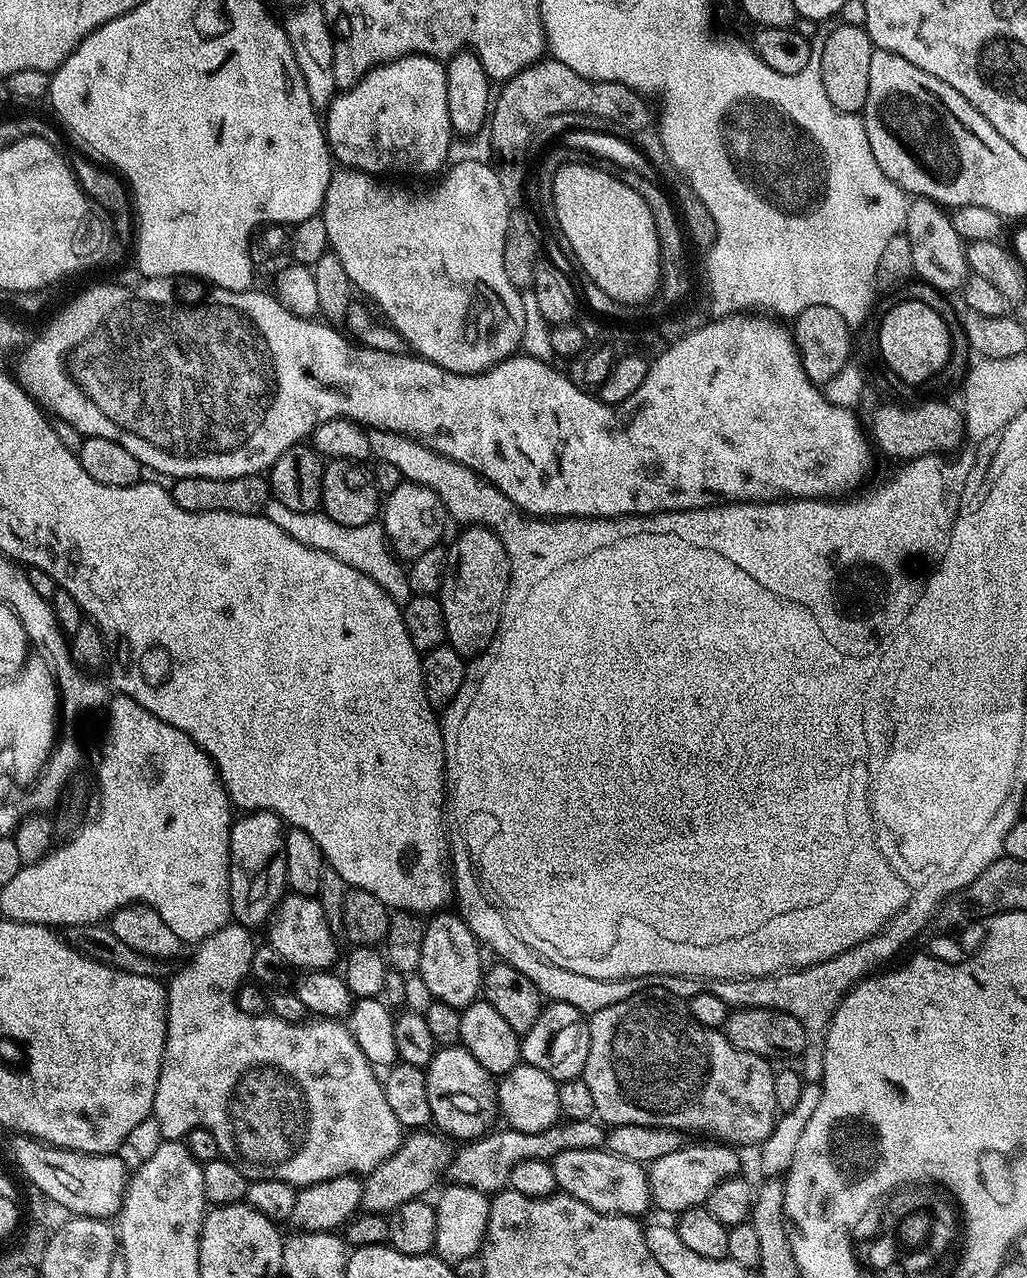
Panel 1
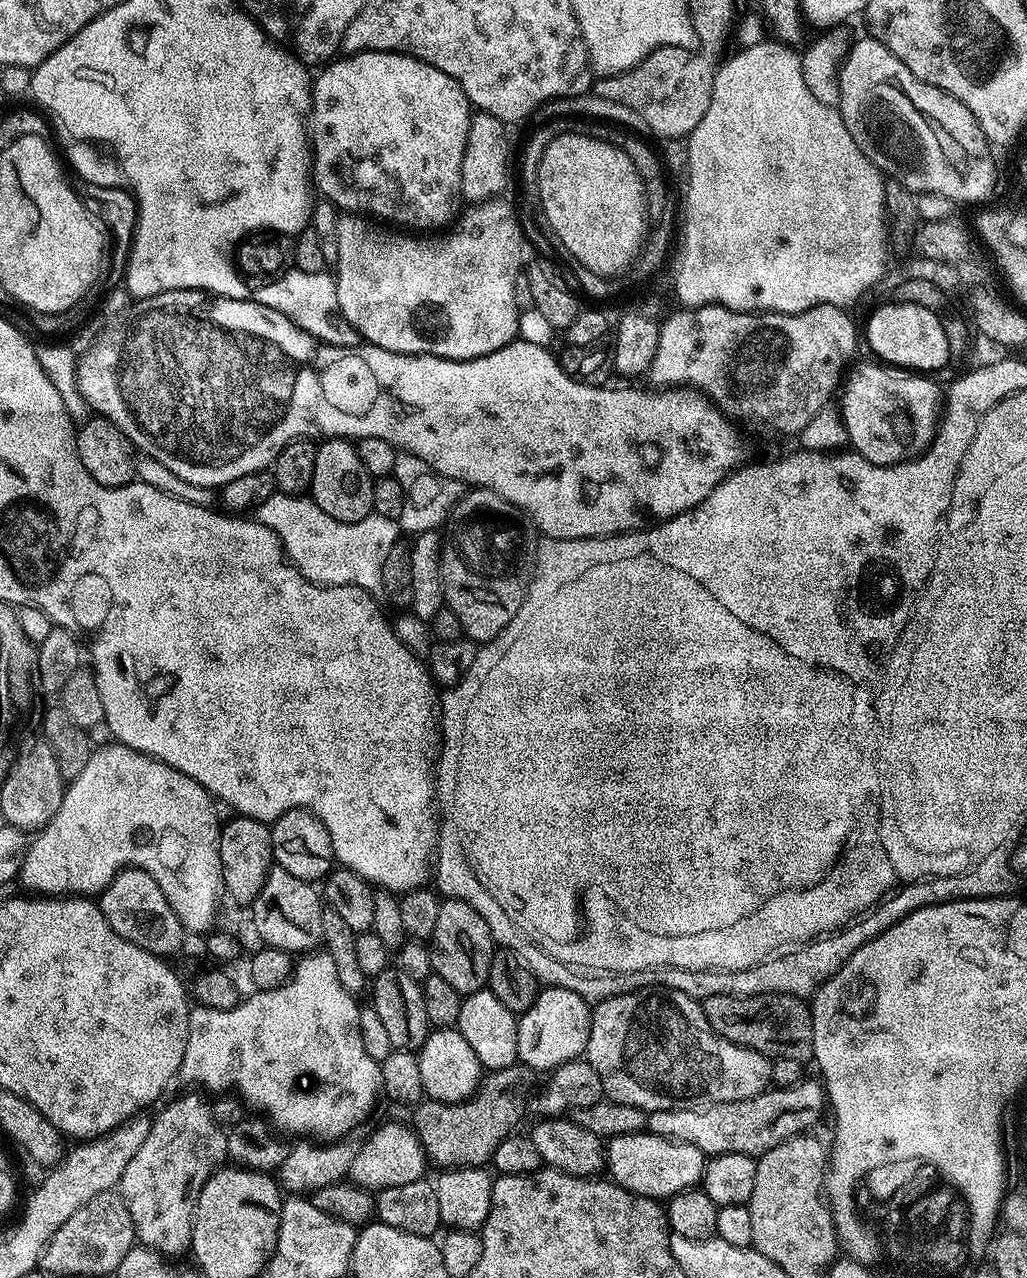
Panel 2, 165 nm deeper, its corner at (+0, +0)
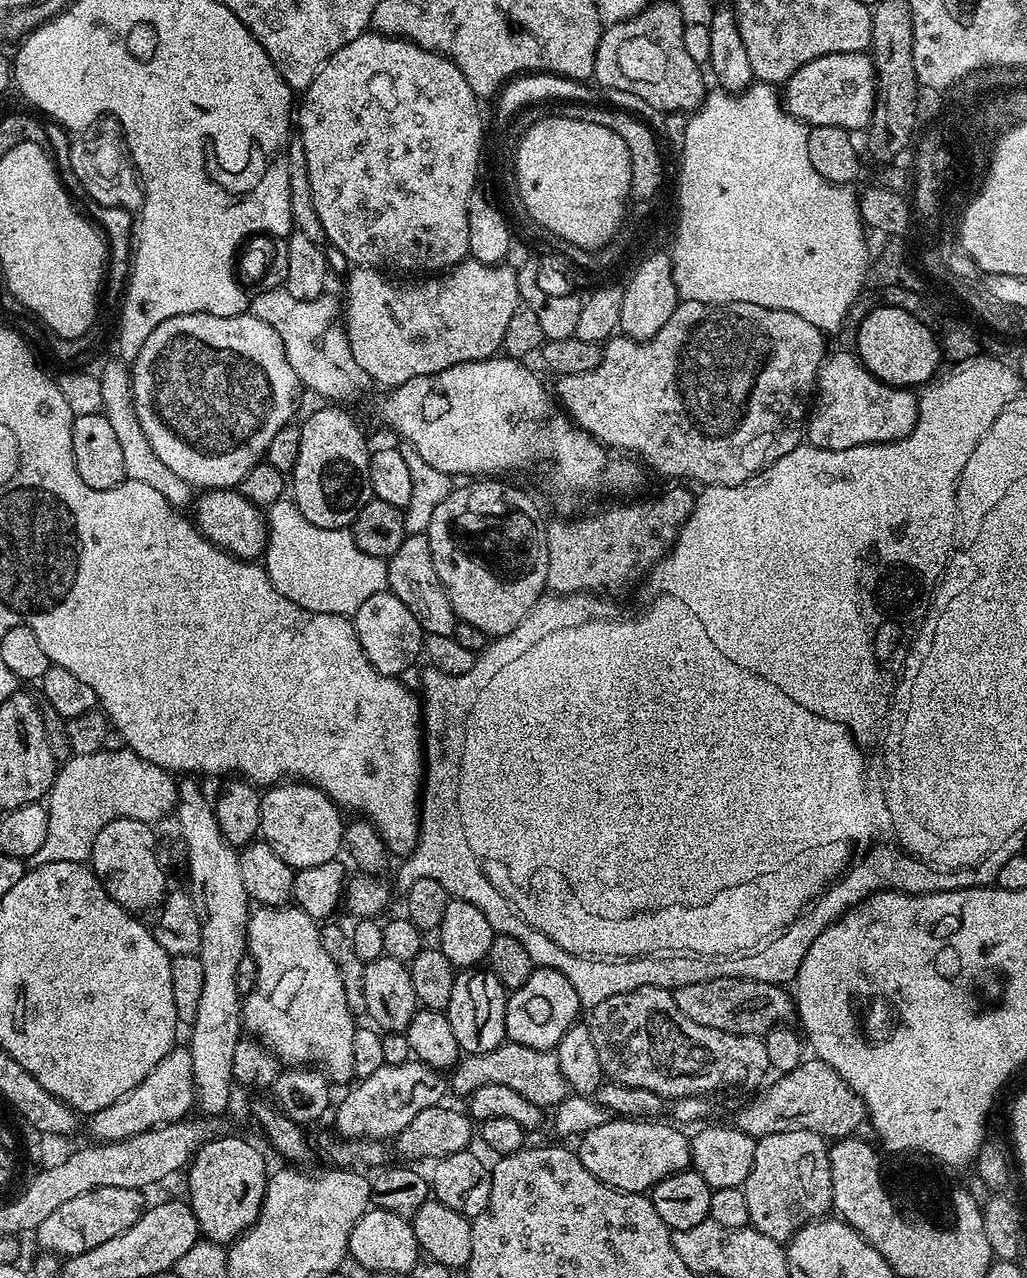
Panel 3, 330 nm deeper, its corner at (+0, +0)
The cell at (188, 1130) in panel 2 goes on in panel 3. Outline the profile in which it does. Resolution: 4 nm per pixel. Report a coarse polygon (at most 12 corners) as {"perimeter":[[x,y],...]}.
{"perimeter":[[179,781],[201,928],[190,1026],[199,1111],[224,1114],[250,901],[213,801]]}

